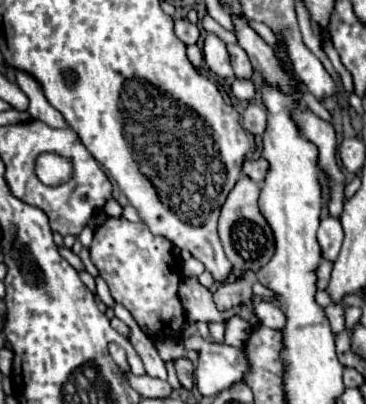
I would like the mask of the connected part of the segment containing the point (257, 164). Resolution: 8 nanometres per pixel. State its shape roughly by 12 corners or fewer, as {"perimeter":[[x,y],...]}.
{"perimeter":[[245,160],[243,174],[255,180],[257,184],[263,182],[267,172],[267,162]]}

